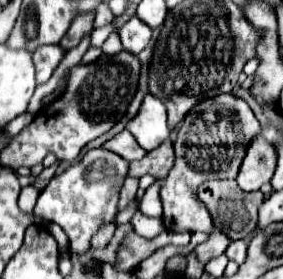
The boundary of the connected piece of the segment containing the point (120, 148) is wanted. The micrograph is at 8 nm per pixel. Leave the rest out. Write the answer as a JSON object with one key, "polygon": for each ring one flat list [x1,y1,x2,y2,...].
{"polygon":[[126,129,122,133,118,133,116,137,112,137,110,141,106,141,102,147,108,149,108,151,114,151,122,159,126,159,128,163,132,163,136,159,142,159,146,155,146,151,136,143,136,139]]}

